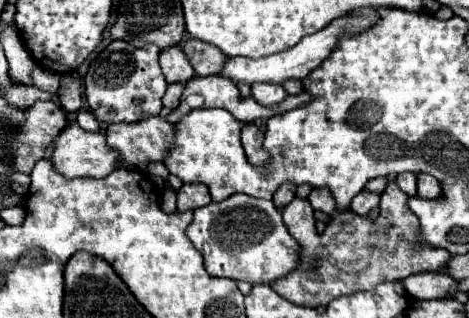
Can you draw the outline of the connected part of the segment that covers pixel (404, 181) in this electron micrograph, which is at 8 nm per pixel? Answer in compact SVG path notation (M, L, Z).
M402 172L396 176L396 184L402 192L406 192L408 196L416 196L416 174L412 172Z

